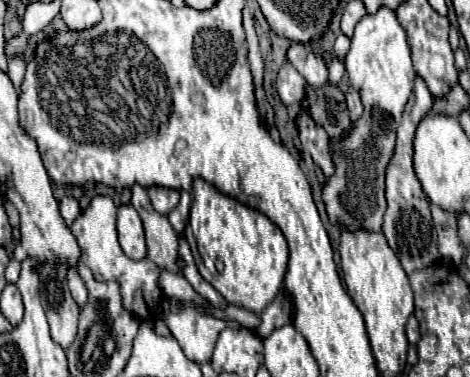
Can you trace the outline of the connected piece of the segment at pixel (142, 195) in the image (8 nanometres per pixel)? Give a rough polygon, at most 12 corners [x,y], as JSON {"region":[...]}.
{"region":[[132,185],[132,205],[146,231],[148,259],[180,273],[178,235],[156,213],[142,185]]}

